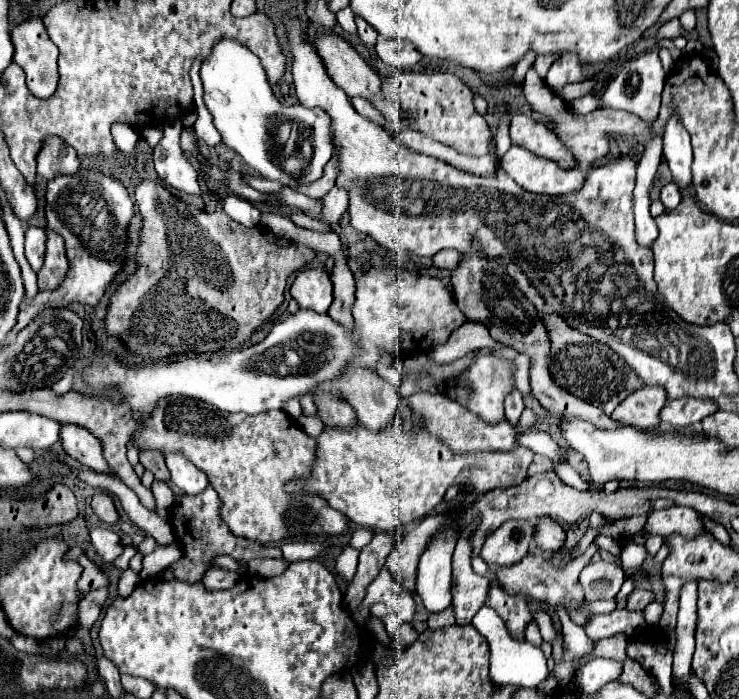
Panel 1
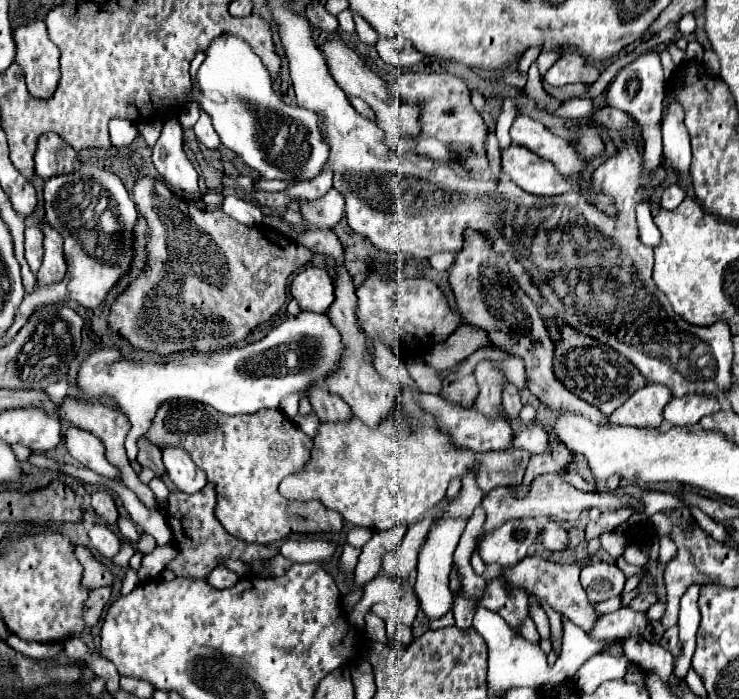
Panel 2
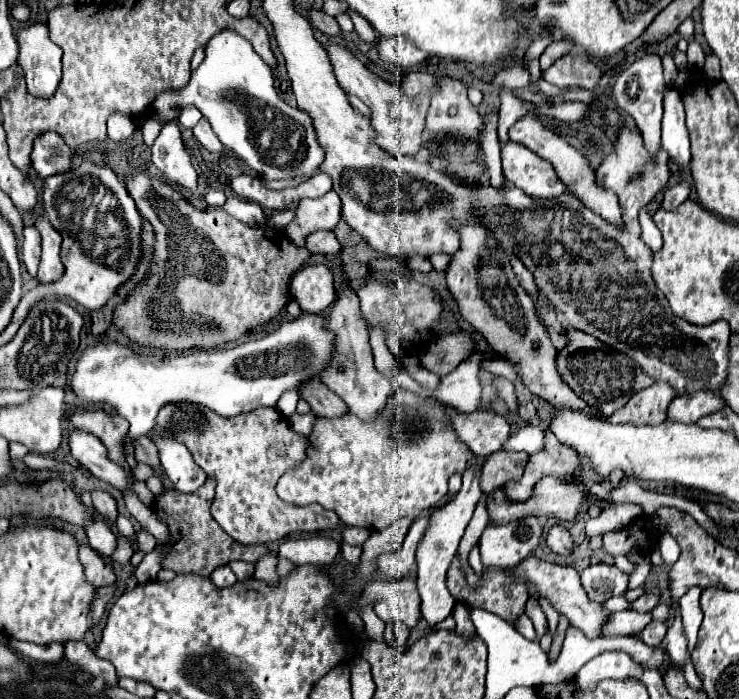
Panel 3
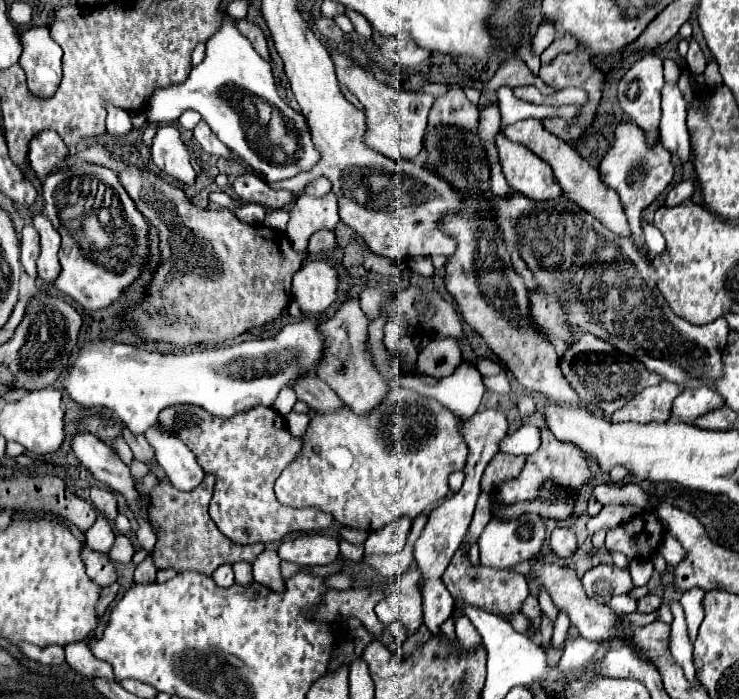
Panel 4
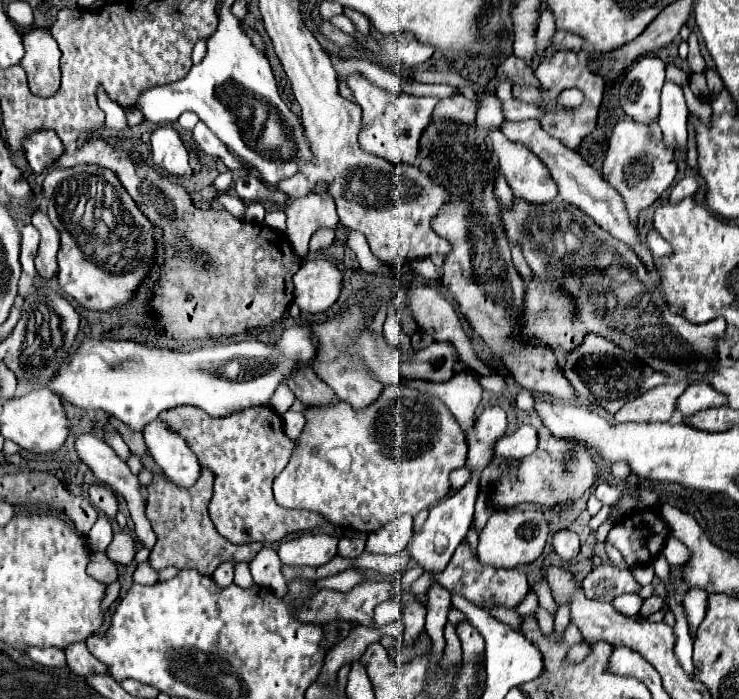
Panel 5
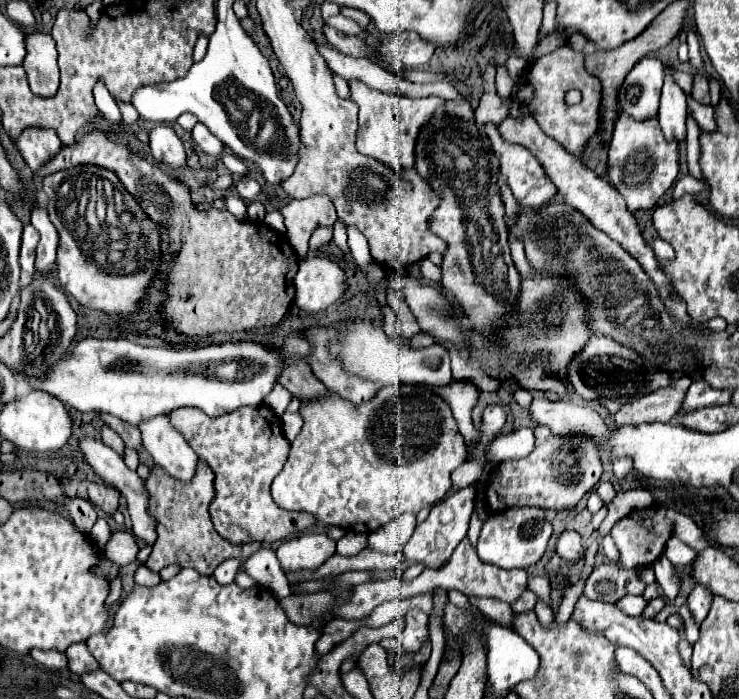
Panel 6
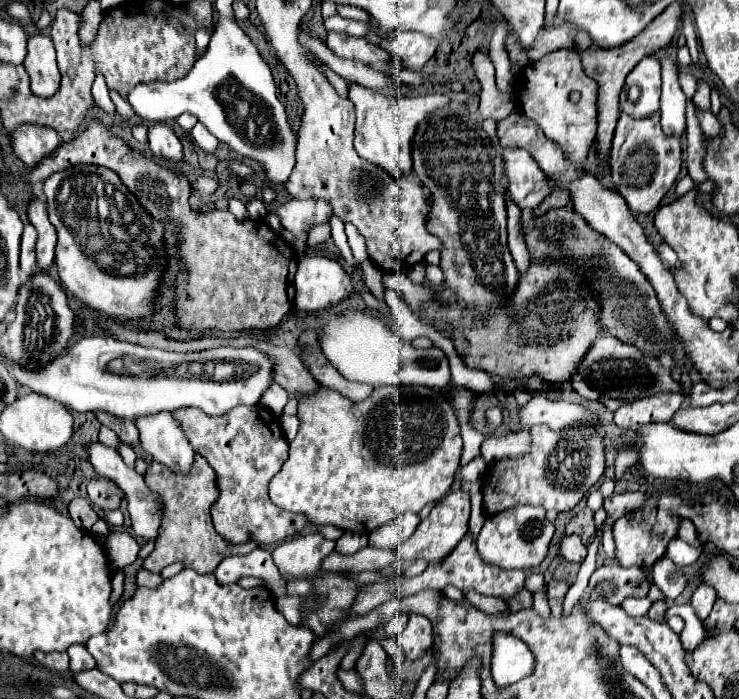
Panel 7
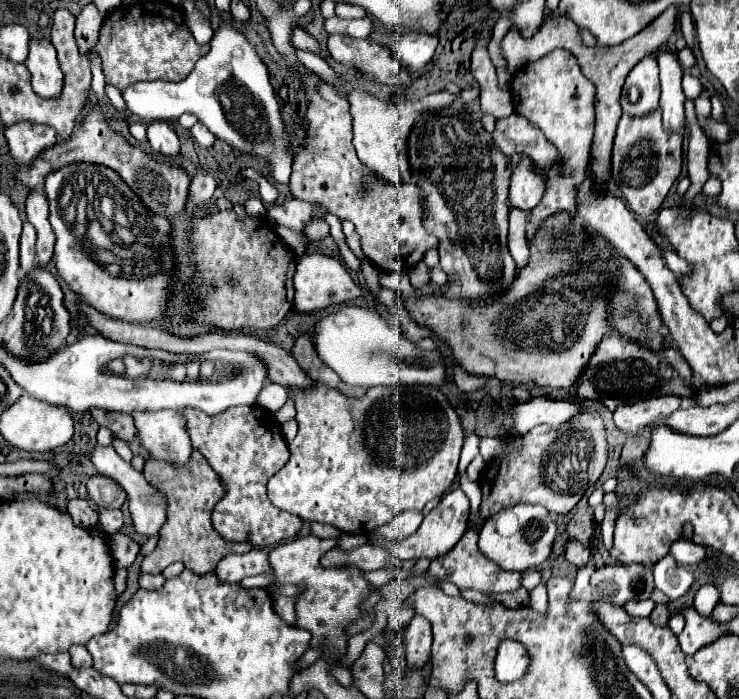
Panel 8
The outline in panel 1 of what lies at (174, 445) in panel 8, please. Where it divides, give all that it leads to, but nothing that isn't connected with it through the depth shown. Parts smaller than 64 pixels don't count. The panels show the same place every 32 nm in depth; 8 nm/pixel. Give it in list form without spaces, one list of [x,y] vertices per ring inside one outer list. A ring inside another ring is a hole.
[[[166,452],[164,460],[166,460],[166,466],[170,470],[172,482],[184,494],[204,492],[204,488],[208,486],[208,476],[202,470],[198,470],[182,452]]]

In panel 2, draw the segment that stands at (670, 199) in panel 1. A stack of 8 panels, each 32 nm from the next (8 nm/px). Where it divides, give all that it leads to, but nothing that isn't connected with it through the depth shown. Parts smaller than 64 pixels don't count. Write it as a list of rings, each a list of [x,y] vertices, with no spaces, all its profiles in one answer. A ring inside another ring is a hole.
[[[680,184],[668,186],[668,188],[664,190],[664,194],[662,194],[660,206],[662,206],[664,210],[674,210],[674,208],[678,208],[678,204],[686,198],[686,194],[688,194],[688,190],[686,190],[684,186],[680,186]]]

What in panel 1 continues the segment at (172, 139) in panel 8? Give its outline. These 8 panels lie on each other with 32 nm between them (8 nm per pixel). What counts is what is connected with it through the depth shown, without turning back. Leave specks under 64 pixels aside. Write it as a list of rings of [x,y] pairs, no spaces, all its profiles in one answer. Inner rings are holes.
[[[178,118],[172,120],[172,124],[164,126],[164,136],[156,144],[152,154],[154,166],[158,176],[172,188],[186,194],[198,194],[198,174],[180,148],[180,134],[182,124]]]

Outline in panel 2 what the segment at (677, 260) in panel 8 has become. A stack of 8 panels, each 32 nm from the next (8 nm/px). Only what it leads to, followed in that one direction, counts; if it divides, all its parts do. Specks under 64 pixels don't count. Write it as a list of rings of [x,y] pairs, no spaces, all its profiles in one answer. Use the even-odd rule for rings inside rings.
[[[648,202],[638,204],[636,218],[638,218],[638,228],[640,228],[640,240],[642,240],[646,246],[656,248],[656,244],[660,244],[660,230],[656,228],[656,224],[654,224],[654,220],[652,220]]]

